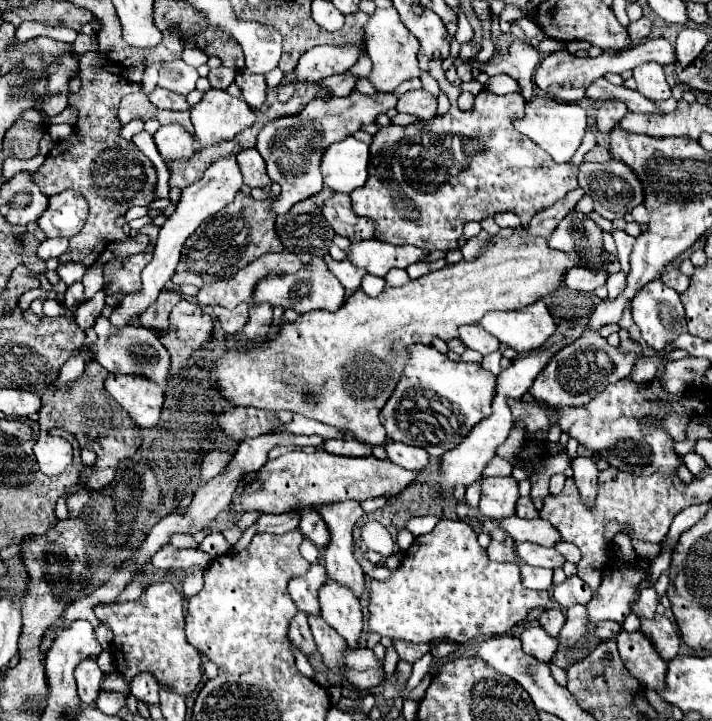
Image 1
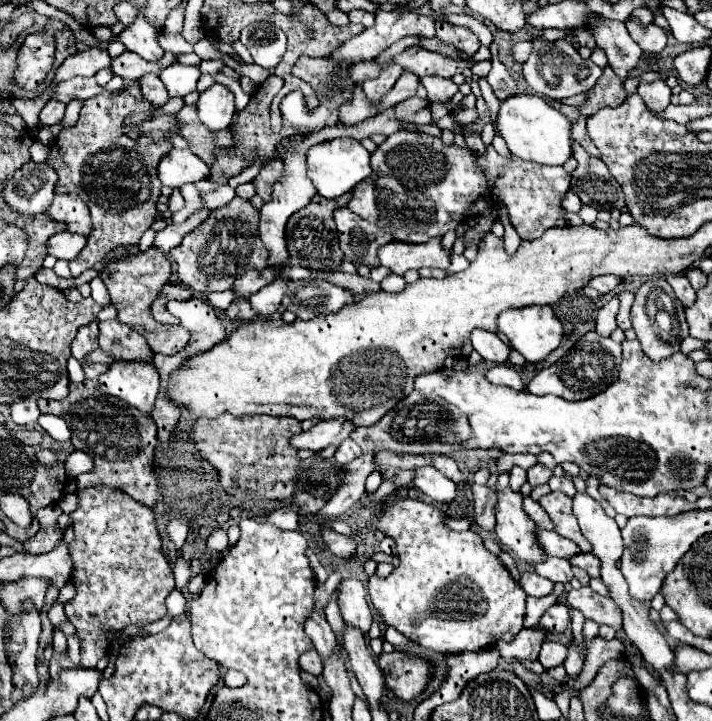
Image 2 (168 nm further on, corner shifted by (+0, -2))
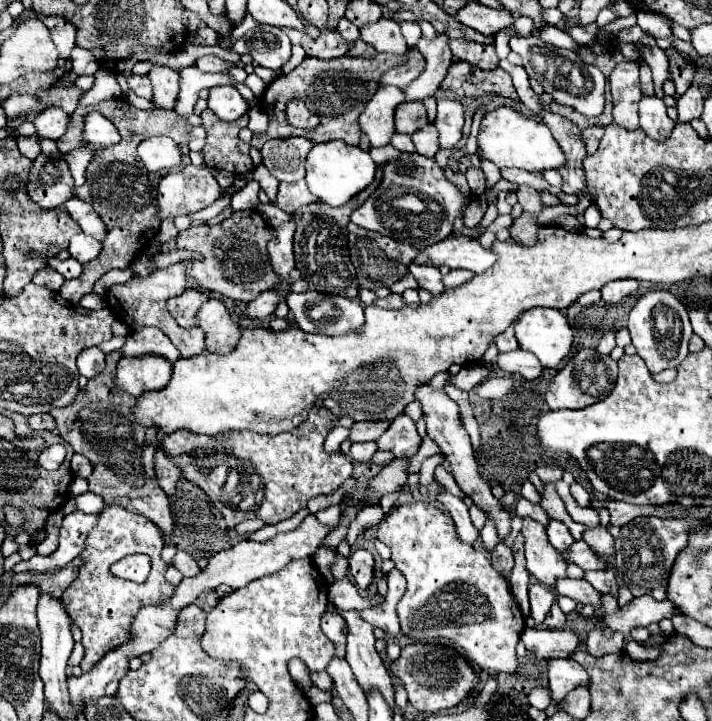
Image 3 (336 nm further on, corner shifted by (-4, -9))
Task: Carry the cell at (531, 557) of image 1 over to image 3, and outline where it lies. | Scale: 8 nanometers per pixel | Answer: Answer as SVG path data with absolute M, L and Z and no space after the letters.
M569 577L557 579L555 591L557 591L557 595L567 595L567 597L571 597L573 601L593 603L595 609L599 607L599 599L601 599L601 595L599 595L599 593L585 581L585 579L569 579Z

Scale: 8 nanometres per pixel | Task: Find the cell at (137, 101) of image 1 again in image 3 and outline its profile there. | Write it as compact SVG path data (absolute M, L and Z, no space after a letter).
M209 109L201 113L203 127L207 129L207 145L203 147L203 163L211 169L225 169L233 175L241 175L253 169L251 157L239 153L239 131L247 125L247 115L233 123L221 123Z

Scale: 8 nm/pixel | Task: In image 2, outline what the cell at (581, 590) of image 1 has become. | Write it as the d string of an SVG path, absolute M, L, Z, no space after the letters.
M589 586L571 590L567 594L567 604L573 610L581 610L585 614L585 618L595 620L597 624L611 626L617 632L623 628L623 614L621 614L619 606L611 598L605 598L597 592L593 592Z

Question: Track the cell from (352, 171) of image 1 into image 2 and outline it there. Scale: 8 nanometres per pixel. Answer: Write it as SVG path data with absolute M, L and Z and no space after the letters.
M335 138L307 150L307 176L323 198L337 198L353 190L371 174L369 152L353 138Z

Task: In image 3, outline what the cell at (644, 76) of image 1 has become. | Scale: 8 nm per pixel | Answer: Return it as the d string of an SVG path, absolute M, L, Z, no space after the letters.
M645 95L641 99L639 117L641 117L641 129L657 141L663 141L665 137L669 137L671 129L675 127L675 121L671 121L667 115L665 101L657 95Z

